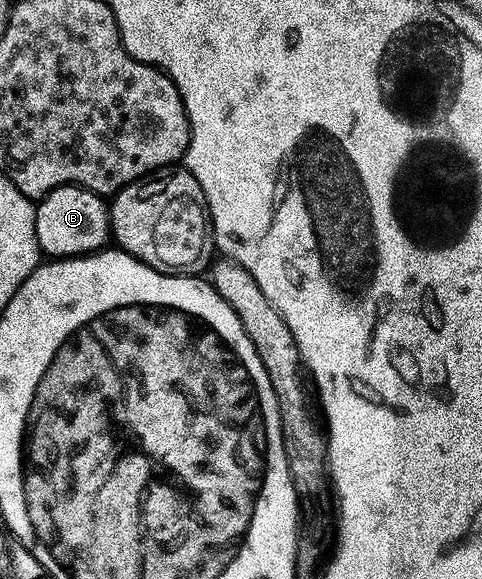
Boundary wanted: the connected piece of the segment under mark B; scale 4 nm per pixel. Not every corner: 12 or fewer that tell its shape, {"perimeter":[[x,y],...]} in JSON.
{"perimeter":[[67,184],[36,204],[48,258],[99,252],[109,205]]}

